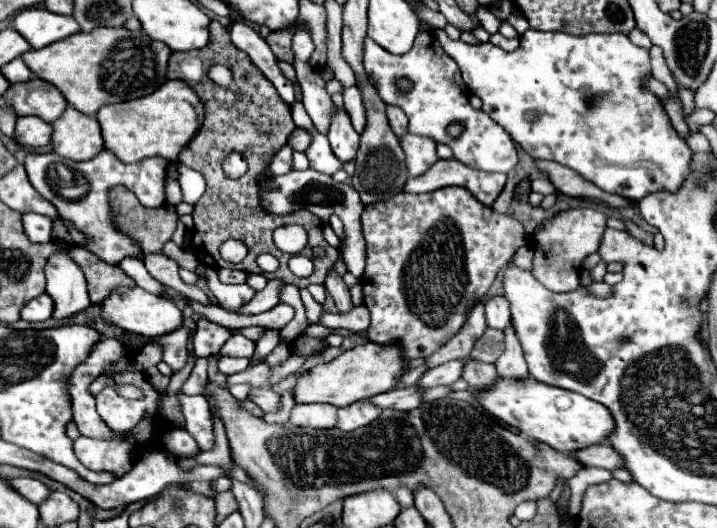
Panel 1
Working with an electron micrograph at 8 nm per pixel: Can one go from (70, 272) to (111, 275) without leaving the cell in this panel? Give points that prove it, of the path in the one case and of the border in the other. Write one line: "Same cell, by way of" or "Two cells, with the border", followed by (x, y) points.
Two cells, with the border (62, 253), (68, 254), (69, 258), (72, 258), (79, 265), (79, 268), (81, 268), (81, 270), (83, 271), (87, 283), (88, 295), (92, 304)

